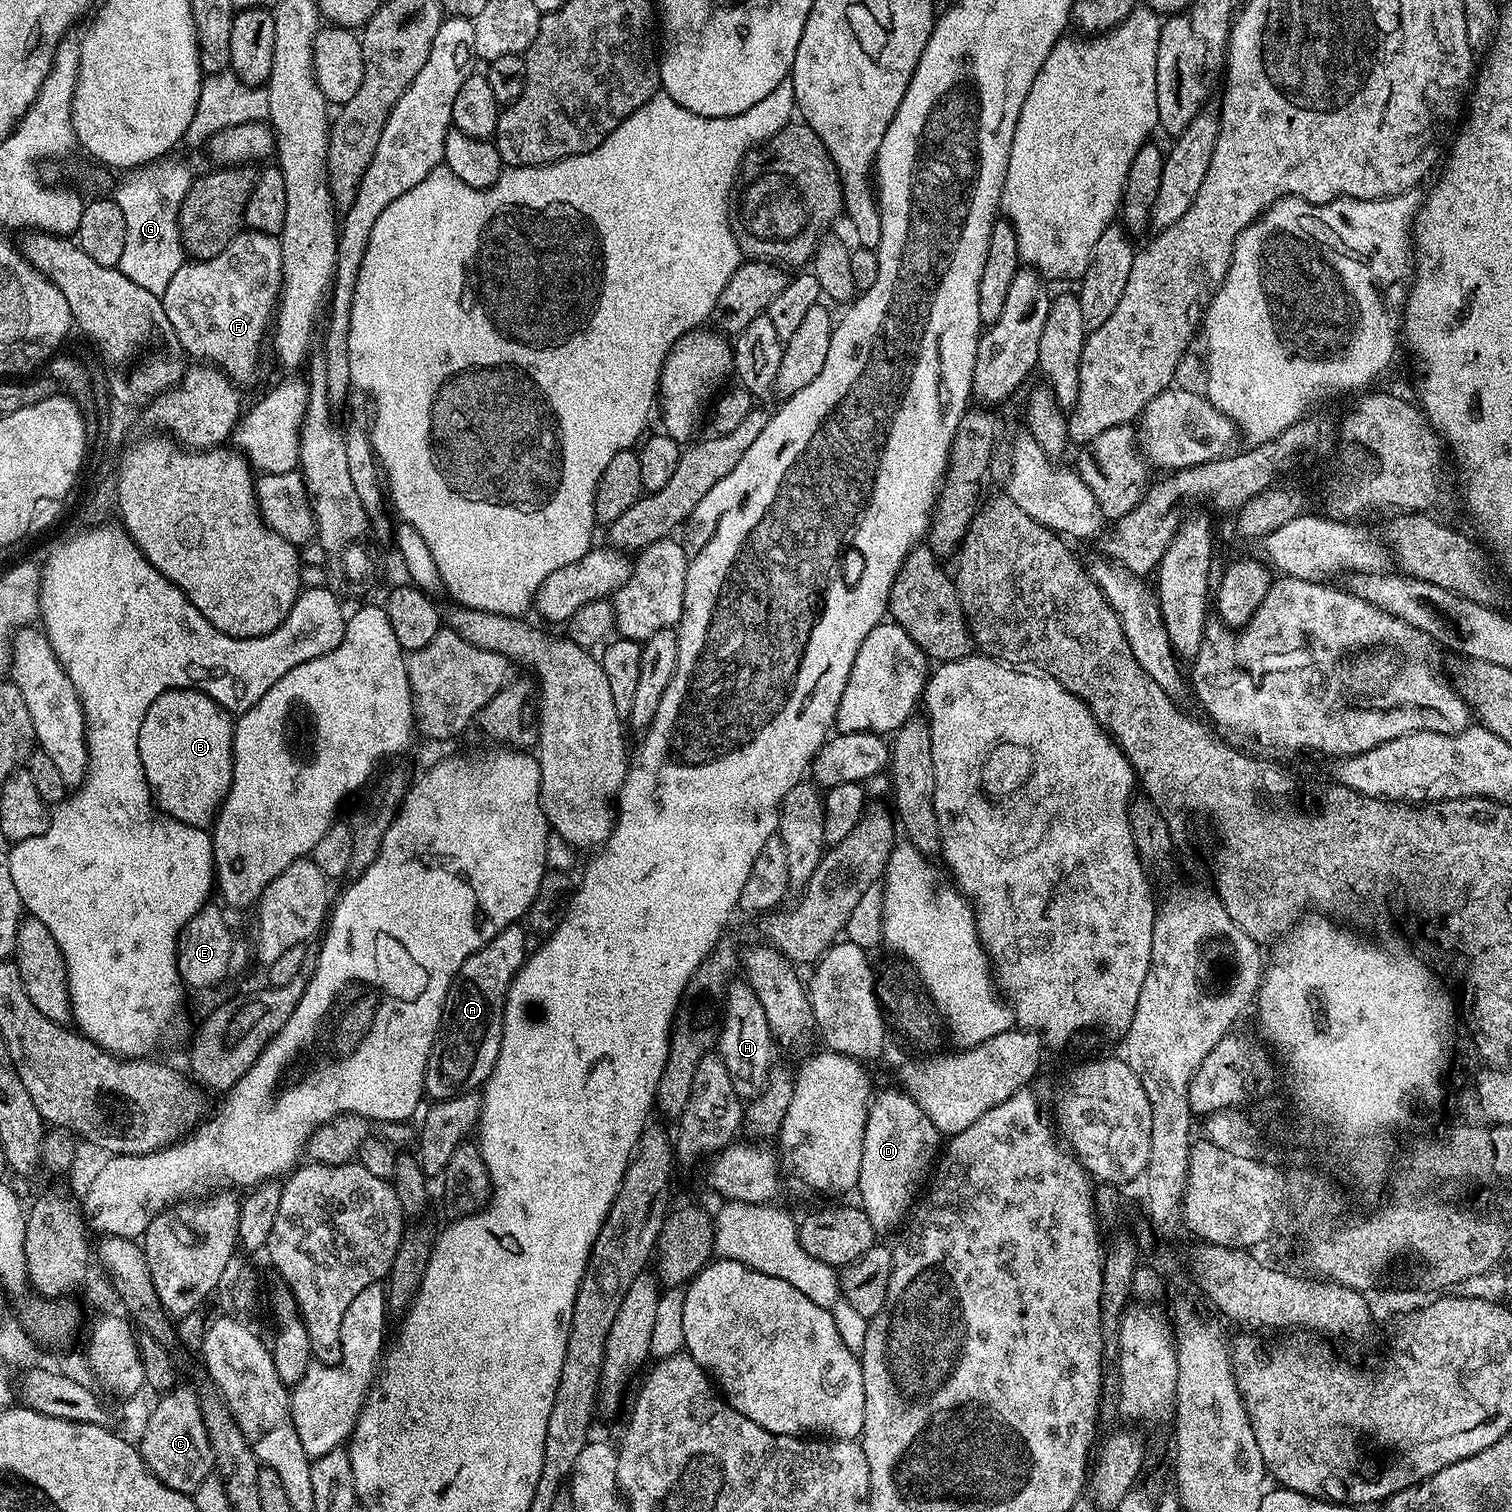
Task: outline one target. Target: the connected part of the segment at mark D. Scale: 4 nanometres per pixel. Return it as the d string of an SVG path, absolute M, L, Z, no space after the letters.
M897 1088L879 1091L873 1097L868 1108L862 1170L856 1188L862 1200L860 1206L878 1234L897 1227L898 1230L907 1219L937 1159L940 1150L938 1139L940 1133L930 1122L929 1116L906 1092Z

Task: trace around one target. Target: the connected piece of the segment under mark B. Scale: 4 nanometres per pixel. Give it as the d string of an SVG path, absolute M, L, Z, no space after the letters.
M172 688L150 704L138 734L139 760L156 807L176 821L209 829L233 780L233 717L206 693Z

